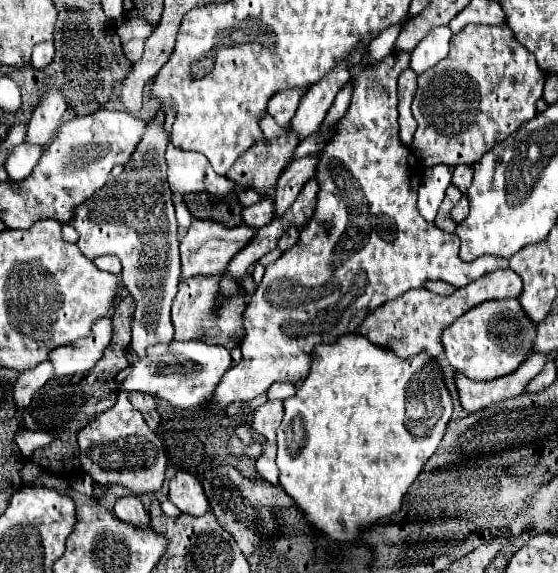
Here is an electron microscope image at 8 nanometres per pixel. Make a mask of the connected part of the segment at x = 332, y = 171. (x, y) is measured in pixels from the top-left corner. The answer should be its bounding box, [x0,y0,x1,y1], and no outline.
[214,52,508,410]

